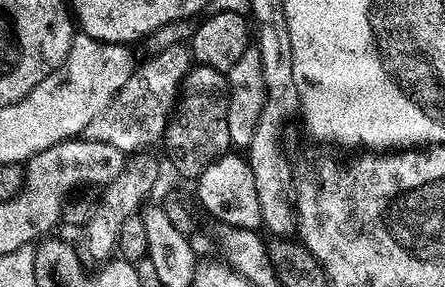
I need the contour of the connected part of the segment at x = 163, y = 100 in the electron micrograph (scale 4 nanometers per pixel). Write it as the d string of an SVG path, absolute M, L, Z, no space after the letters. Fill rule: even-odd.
M186 44L169 47L159 53L150 54L148 61L140 60L129 75L125 87L107 104L105 111L97 115L85 130L86 140L109 143L125 155L162 142L167 120L175 108L183 76L193 68L191 50Z

